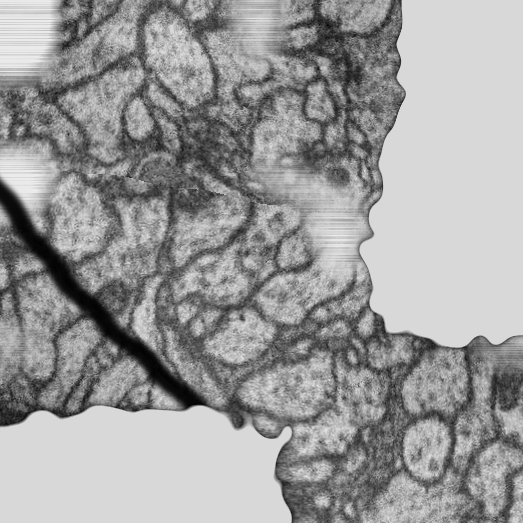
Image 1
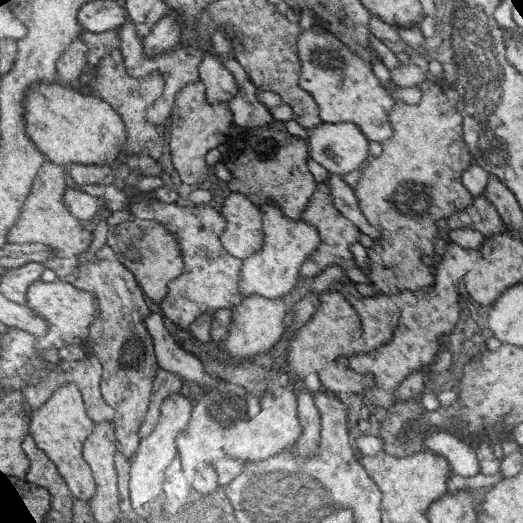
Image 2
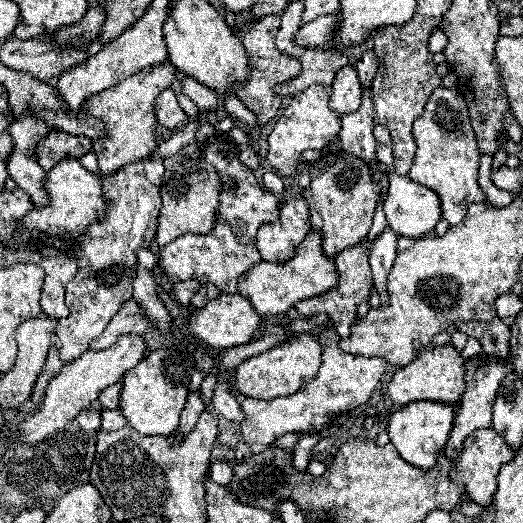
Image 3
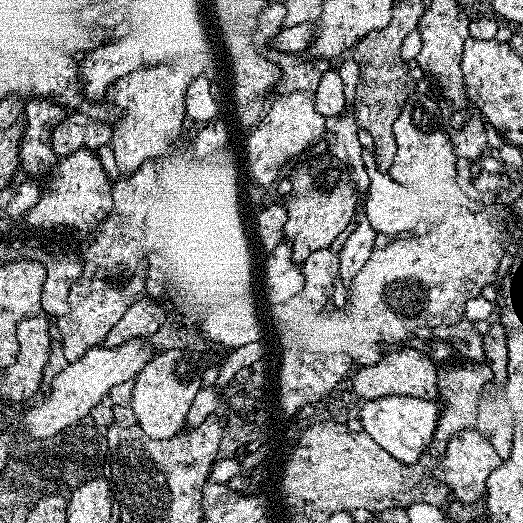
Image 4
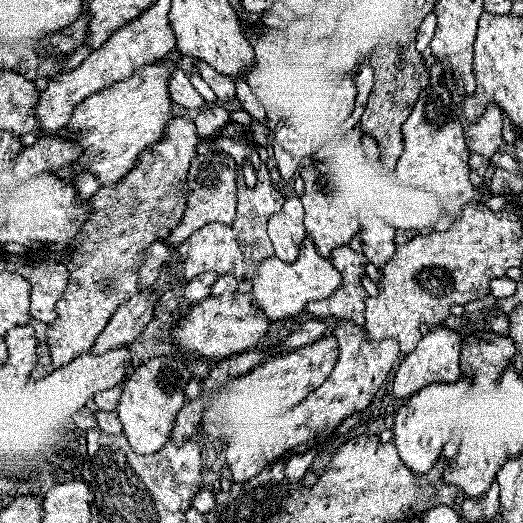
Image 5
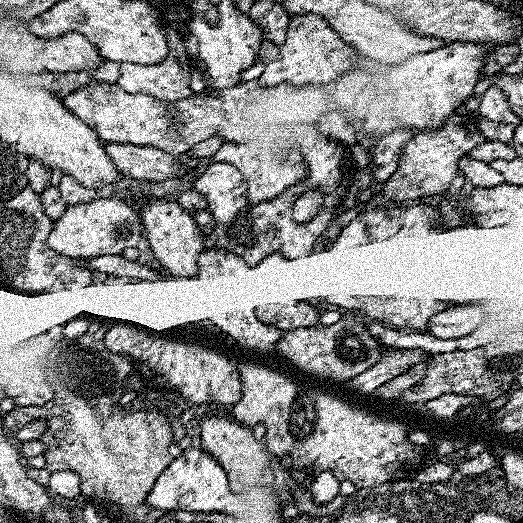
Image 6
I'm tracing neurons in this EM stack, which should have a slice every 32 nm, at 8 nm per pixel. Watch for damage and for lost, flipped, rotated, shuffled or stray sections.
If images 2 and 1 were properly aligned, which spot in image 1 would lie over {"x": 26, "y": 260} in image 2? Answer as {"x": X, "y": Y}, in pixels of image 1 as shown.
{"x": 48, "y": 135}

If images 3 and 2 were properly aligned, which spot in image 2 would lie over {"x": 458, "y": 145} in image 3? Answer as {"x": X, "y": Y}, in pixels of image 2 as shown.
{"x": 349, "y": 75}

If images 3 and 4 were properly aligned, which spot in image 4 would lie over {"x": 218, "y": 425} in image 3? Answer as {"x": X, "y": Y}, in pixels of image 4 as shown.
{"x": 227, "y": 424}

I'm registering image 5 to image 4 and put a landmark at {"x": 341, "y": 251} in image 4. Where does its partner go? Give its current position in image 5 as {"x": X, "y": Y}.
{"x": 363, "y": 247}

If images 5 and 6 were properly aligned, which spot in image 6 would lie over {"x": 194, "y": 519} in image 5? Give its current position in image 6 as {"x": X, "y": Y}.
{"x": 53, "y": 337}

